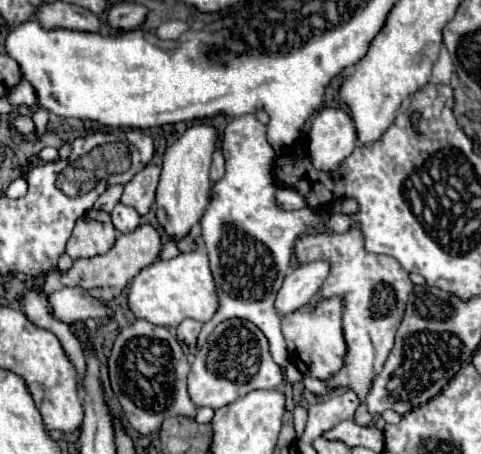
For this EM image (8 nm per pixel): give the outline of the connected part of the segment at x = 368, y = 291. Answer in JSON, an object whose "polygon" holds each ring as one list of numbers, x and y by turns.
{"polygon":[[350,229,346,233,320,233,302,237,296,243,296,257,300,263,328,261,332,269,320,289,320,297,338,295,344,305,344,337,348,345,346,363,330,381,324,381,324,385,350,387,358,393,360,399,364,399,372,379,382,371,382,365,388,359,414,283,396,259,388,255,366,253,364,237,358,229]]}

